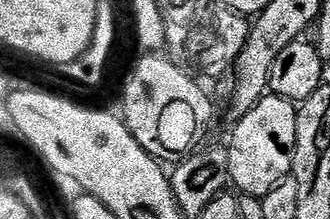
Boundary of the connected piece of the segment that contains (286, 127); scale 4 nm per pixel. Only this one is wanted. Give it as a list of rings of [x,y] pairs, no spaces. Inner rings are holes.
[[[269,93],[246,116],[235,119],[236,127],[232,130],[232,139],[226,142],[228,147],[228,177],[231,185],[240,194],[249,194],[262,199],[278,180],[289,177],[292,172],[292,157],[296,151],[296,111],[297,107],[287,98],[280,98],[277,94]]]

